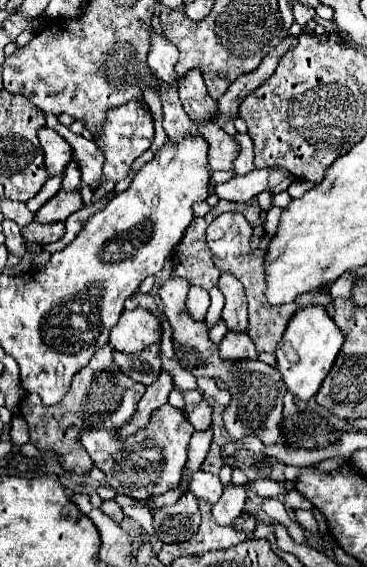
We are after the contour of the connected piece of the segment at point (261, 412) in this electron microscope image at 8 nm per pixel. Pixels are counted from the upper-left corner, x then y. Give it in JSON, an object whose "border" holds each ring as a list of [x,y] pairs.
{"border":[[[169,277],[159,287],[159,297],[163,303],[163,311],[167,317],[167,323],[171,327],[171,341],[175,357],[179,359],[181,367],[189,371],[195,377],[211,377],[215,381],[223,381],[227,391],[231,393],[231,403],[225,407],[225,429],[233,441],[241,441],[247,435],[259,437],[265,445],[275,445],[281,439],[281,409],[283,409],[283,397],[287,393],[285,383],[281,381],[281,375],[275,367],[265,365],[261,361],[241,359],[241,361],[223,361],[219,357],[219,345],[209,339],[209,327],[207,321],[193,319],[187,313],[187,293],[191,289],[191,283],[183,277]]]}

